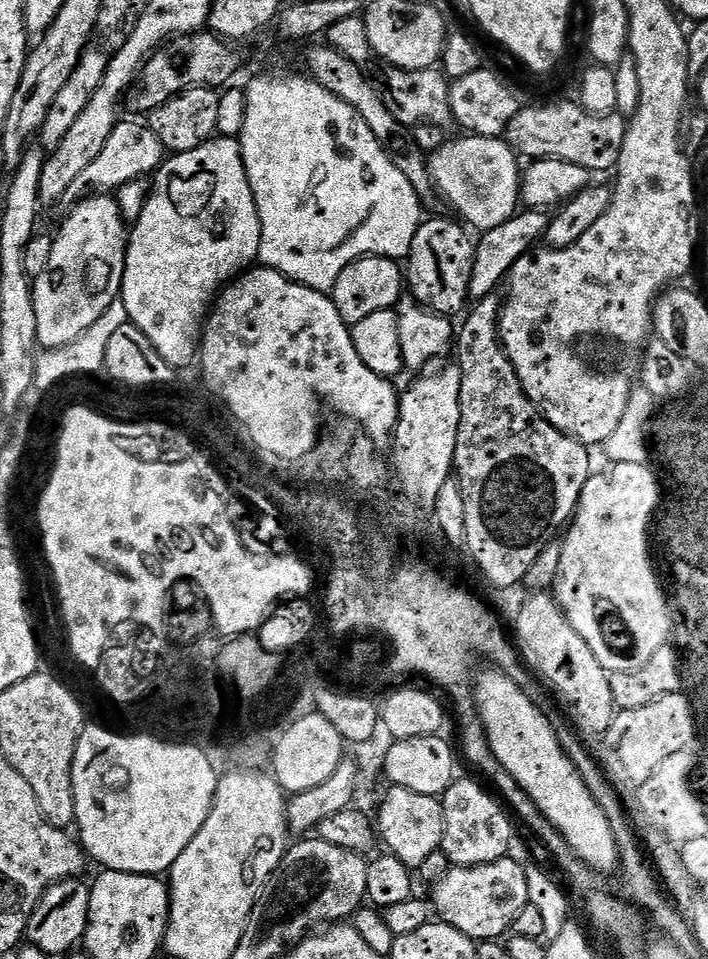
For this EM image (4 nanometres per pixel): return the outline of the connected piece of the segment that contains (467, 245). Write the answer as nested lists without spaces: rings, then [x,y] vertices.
[[[425,219],[414,234],[412,249],[406,257],[406,288],[422,308],[437,312],[439,316],[456,318],[470,304],[468,291],[470,276],[474,274],[476,244],[468,237],[469,229],[463,223],[448,219]]]

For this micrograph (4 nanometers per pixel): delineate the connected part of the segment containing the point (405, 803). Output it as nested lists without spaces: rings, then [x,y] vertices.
[[[395,786],[387,789],[384,801],[380,804],[380,820],[378,816],[378,836],[391,855],[398,857],[408,868],[418,870],[430,854],[440,851],[440,843],[444,837],[444,815],[440,800],[426,794],[414,794],[414,790],[406,790]]]

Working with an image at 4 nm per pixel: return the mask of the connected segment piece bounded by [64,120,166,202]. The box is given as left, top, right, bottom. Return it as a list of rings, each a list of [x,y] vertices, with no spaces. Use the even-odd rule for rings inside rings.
[[[128,120],[117,123],[116,129],[106,138],[106,146],[102,146],[102,154],[74,178],[70,185],[70,190],[66,190],[64,200],[70,202],[79,202],[93,194],[112,194],[130,182],[141,178],[148,178],[159,169],[160,165],[166,159],[166,149],[162,142],[152,133],[152,129],[147,123],[140,122],[135,124],[134,121]]]

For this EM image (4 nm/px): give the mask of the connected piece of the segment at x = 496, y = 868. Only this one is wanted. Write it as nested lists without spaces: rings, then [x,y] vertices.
[[[505,858],[473,868],[452,867],[446,878],[442,878],[431,889],[430,904],[435,915],[443,923],[454,926],[454,930],[477,942],[499,941],[505,934],[511,933],[518,914],[522,914],[529,904],[525,865],[512,859]]]

